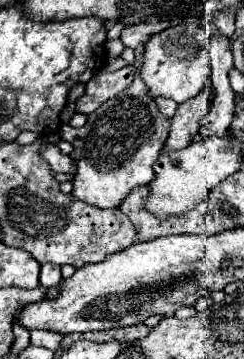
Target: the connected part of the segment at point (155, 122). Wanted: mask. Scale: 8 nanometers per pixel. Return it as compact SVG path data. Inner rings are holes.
M139 73L135 75L133 83L121 95L115 95L113 99L105 101L95 113L91 113L83 127L75 129L69 123L63 123L59 127L59 133L63 139L83 139L83 157L76 162L77 169L72 181L72 195L89 205L101 207L101 209L117 207L135 185L143 185L143 183L149 183L155 179L153 165L159 159L161 149L167 141L169 127L171 127L171 117L165 117L157 109L153 97L147 93L147 87Z

